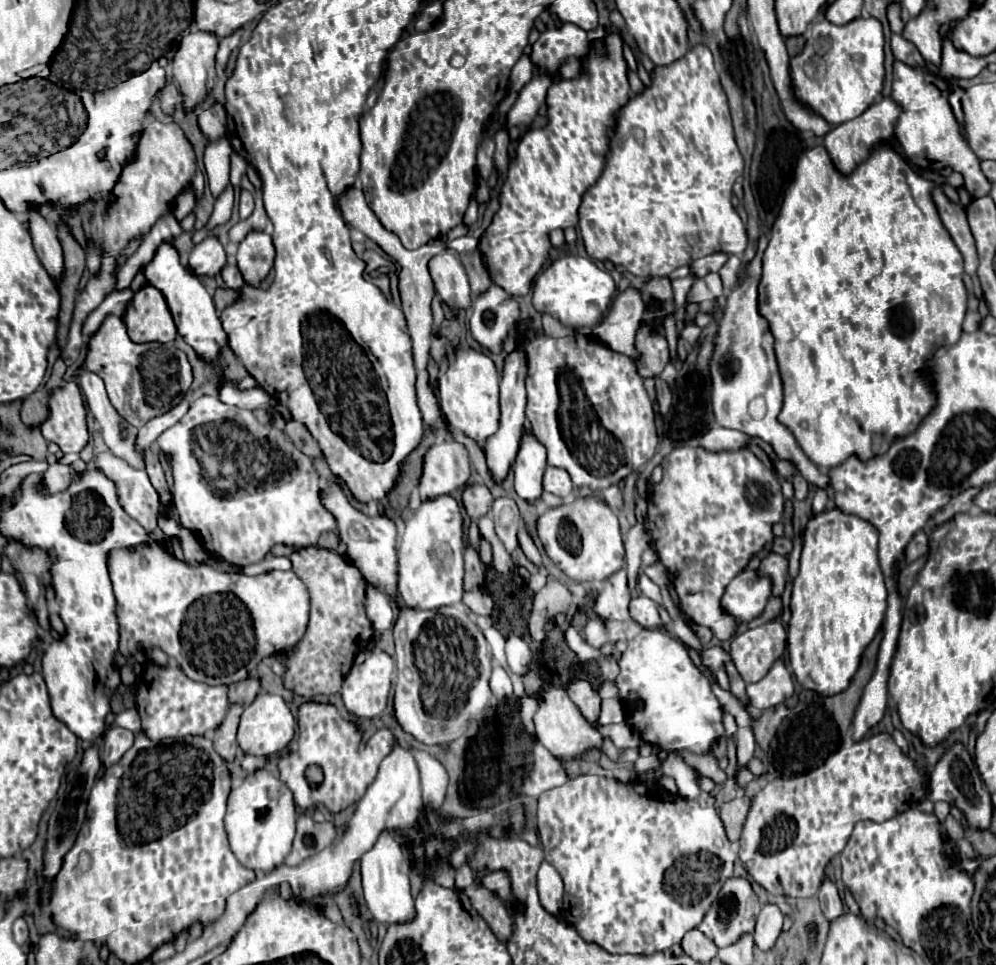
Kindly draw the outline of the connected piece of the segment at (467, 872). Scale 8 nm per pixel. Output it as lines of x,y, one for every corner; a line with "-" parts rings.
461,865
461,869
455,871
455,885
457,885
457,889
465,889
471,883
475,883
475,877
473,877
469,865

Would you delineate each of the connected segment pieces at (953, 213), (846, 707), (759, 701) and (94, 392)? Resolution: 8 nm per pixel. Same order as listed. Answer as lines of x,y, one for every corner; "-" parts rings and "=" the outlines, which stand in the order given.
939,187
933,189
933,201
935,201
937,209
939,209
943,225
947,227
949,235
953,237
957,249
961,251
961,255
965,259
965,273
973,277
977,273
979,259
977,259
977,249
975,249
973,235
971,235
969,225
967,225
965,209
959,207
959,205
955,205
955,203
951,203
=
879,629
877,637
867,645
861,657
861,665
853,675
853,681
849,689
845,689
845,693
837,693
837,697
821,697
819,693
813,693
809,689
801,691
799,703
793,707
791,715
781,723
773,749
769,753
769,763
775,775
799,775
799,773
811,771
819,767
831,753
835,753
843,745
843,739
853,721
853,713
861,701
861,693
869,683
869,679
873,677
881,637
883,637
883,629
=
779,659
773,663
769,673
761,681
749,683
745,691
753,707
769,709
793,695
793,679
791,679
791,673
785,669
783,661
=
83,371
79,385
87,397
89,409
95,421
101,425
101,435
105,445
111,449
113,455
125,459
135,469
145,469
143,451
137,451
135,439
137,429
129,425
109,403
109,397
103,387
103,379
91,371

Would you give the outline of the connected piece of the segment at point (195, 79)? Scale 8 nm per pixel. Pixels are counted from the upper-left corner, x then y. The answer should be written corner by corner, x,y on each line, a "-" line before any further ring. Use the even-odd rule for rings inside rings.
191,31
181,39
173,59
173,79
183,93
187,113
207,97
215,81
215,53
219,39
213,33

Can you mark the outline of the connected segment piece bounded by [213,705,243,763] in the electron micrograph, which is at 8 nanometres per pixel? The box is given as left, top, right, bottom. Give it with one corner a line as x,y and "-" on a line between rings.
231,705
225,715
225,721
221,721
221,725
215,729
215,735
213,735
215,749
227,763
231,763
237,753
237,737
235,735
237,735
237,725
239,725
241,713
243,713
241,705

